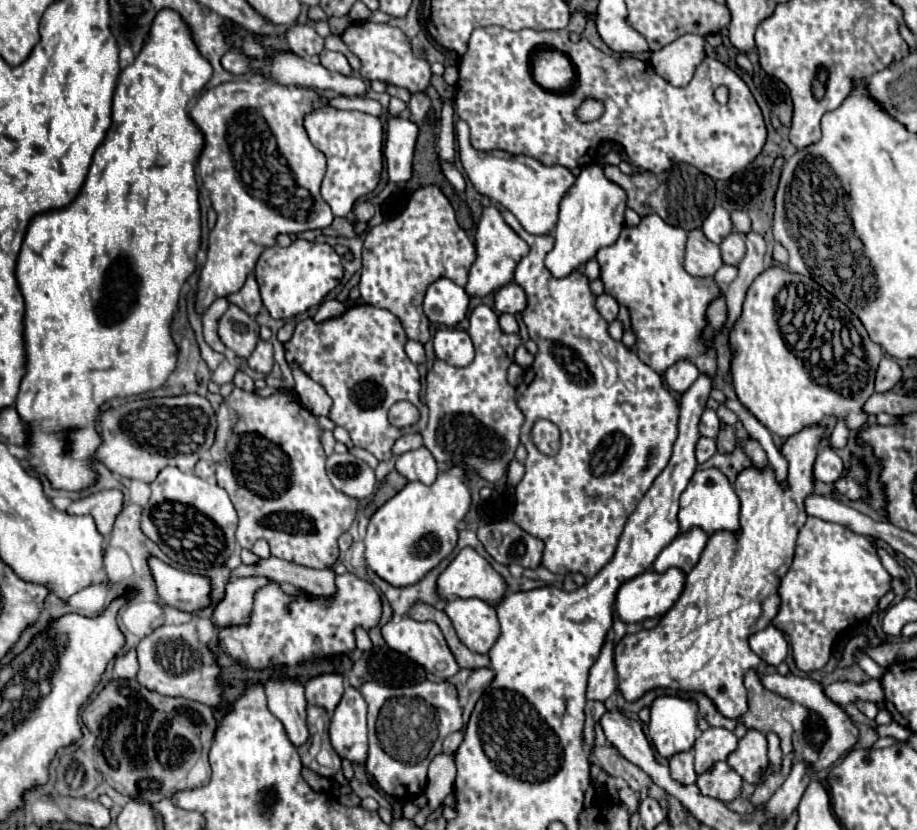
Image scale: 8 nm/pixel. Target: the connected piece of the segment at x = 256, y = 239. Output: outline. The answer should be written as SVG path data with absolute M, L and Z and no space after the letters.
M258 74L226 82L206 90L190 110L192 122L204 136L204 148L198 158L200 178L210 194L216 212L216 226L208 236L208 256L200 272L200 290L196 296L196 310L204 312L216 298L238 292L254 270L254 264L264 248L276 244L278 234L300 234L306 230L328 228L334 220L330 206L320 196L322 176L326 172L326 158L306 136L304 116L318 110L322 100L316 90L302 86L284 86Z

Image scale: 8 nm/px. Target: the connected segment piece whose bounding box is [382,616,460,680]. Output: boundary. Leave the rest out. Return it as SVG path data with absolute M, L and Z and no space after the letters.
M402 616L398 620L390 620L388 624L384 624L382 636L384 636L384 640L390 648L394 648L396 652L402 652L410 660L414 660L416 664L426 668L426 672L436 674L442 680L454 676L460 670L450 648L448 648L448 644L446 644L446 640L444 640L444 636L442 636L442 632L440 632L440 628L434 622L418 622L414 618Z

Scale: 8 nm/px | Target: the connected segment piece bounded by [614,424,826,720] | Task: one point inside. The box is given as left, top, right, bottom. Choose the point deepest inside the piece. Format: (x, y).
(702, 644)

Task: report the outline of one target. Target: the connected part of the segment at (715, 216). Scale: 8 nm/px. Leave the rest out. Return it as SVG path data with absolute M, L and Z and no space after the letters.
M716 206L716 208L708 214L708 218L704 220L702 232L704 232L704 236L706 236L710 242L720 244L720 242L732 232L730 214L728 214L724 208Z

